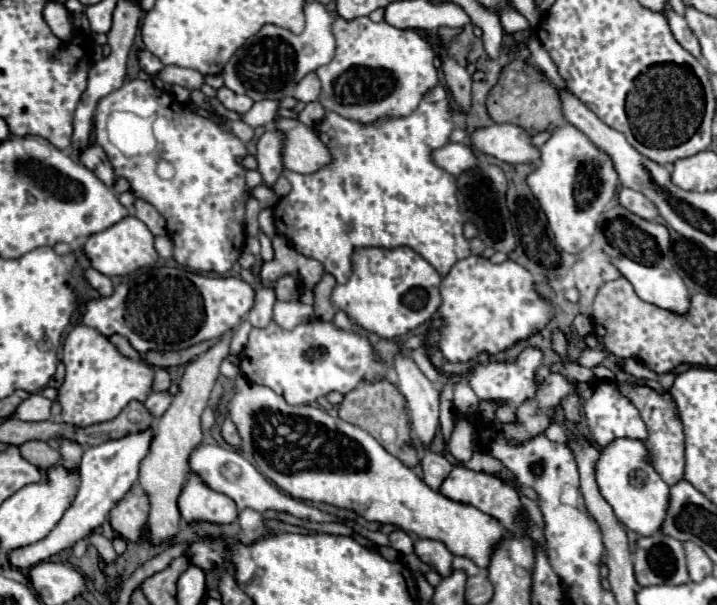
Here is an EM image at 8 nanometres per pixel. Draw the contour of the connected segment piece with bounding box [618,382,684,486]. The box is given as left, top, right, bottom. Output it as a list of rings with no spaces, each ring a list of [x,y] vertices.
[[[618,382],[620,390],[632,398],[634,406],[640,410],[640,416],[644,418],[648,438],[644,440],[644,446],[648,450],[648,460],[654,466],[654,470],[660,474],[660,478],[672,486],[678,480],[684,478],[684,434],[682,434],[682,422],[678,416],[678,408],[674,404],[674,398],[670,392],[658,394],[650,386],[640,386],[640,384],[622,384]]]

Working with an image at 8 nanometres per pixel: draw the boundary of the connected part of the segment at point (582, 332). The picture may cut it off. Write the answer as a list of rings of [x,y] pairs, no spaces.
[[[578,314],[576,320],[574,320],[574,330],[580,338],[586,338],[588,334],[594,332],[594,326],[592,326],[592,320],[590,316],[584,316],[584,314]]]

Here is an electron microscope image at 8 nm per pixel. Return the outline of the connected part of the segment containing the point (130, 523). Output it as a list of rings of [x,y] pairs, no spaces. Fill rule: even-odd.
[[[128,492],[110,512],[112,528],[126,540],[142,540],[148,522],[148,496]]]

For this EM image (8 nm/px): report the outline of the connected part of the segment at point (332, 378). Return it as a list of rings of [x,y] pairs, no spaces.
[[[274,320],[266,328],[252,328],[248,344],[240,352],[240,370],[248,380],[268,386],[276,394],[282,394],[288,404],[314,404],[316,398],[326,396],[334,390],[346,394],[362,382],[372,382],[376,378],[390,376],[390,370],[376,358],[368,338],[358,336],[354,332],[338,330],[332,322],[322,320],[302,322],[292,330],[282,330]]]

